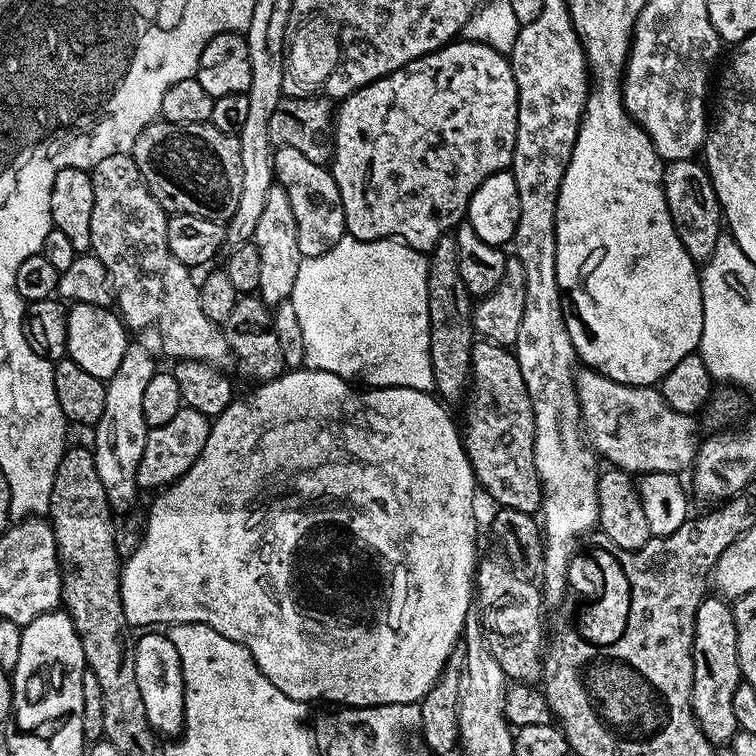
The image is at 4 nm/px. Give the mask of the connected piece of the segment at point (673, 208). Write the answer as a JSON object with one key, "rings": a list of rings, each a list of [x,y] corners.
{"rings":[[[699,159],[669,160],[664,165],[664,193],[674,230],[686,246],[686,254],[697,262],[703,262],[714,254],[714,246],[722,234],[722,209],[714,194],[712,180],[708,169]]]}

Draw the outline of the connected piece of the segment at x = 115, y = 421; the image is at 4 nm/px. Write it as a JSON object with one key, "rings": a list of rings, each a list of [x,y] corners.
{"rings":[[[132,342],[126,354],[122,354],[118,370],[106,381],[106,410],[102,410],[102,418],[94,426],[96,437],[90,444],[98,478],[102,478],[102,490],[106,490],[106,498],[117,513],[126,511],[138,495],[138,462],[142,462],[149,429],[146,418],[142,418],[142,397],[157,370],[158,364],[152,361],[151,354],[142,345]]]}

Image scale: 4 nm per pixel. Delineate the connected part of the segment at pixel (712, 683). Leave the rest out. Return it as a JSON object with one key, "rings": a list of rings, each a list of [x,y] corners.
{"rings":[[[719,594],[705,595],[694,614],[694,672],[692,713],[706,738],[714,746],[727,745],[736,735],[734,690],[742,682],[738,666],[738,634],[734,630],[732,605]]]}

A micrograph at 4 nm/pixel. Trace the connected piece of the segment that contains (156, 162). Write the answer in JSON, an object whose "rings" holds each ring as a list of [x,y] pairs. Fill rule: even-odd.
{"rings":[[[153,122],[138,134],[131,150],[138,170],[150,194],[162,205],[165,213],[194,214],[198,218],[227,222],[238,210],[238,194],[242,194],[242,154],[237,137],[222,134],[213,124],[166,124]]]}

